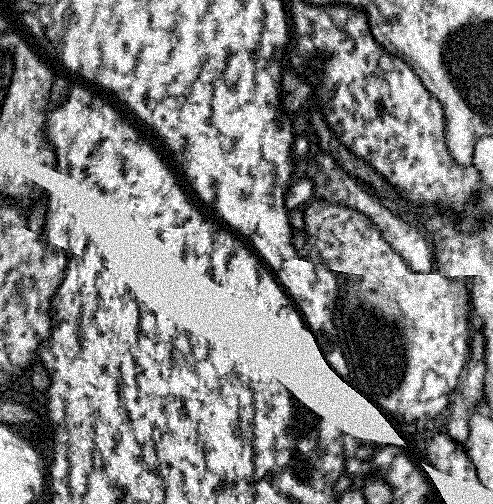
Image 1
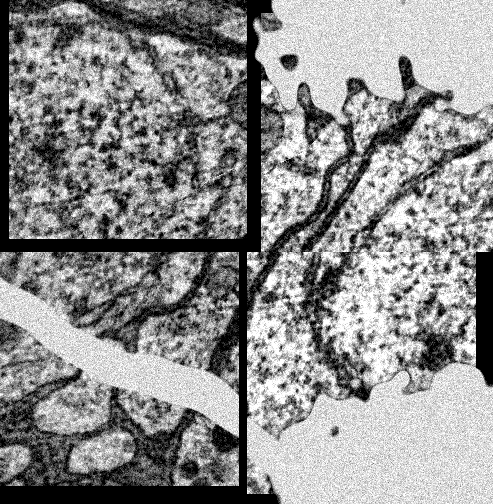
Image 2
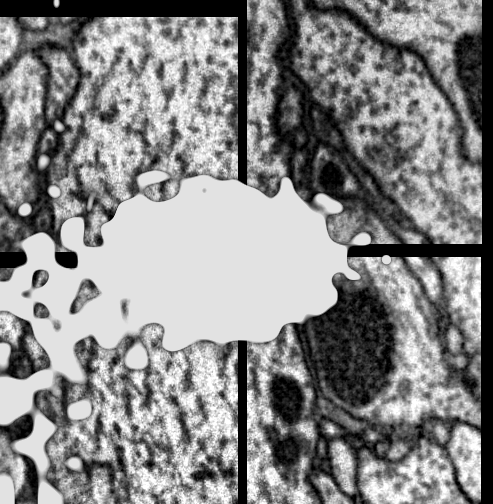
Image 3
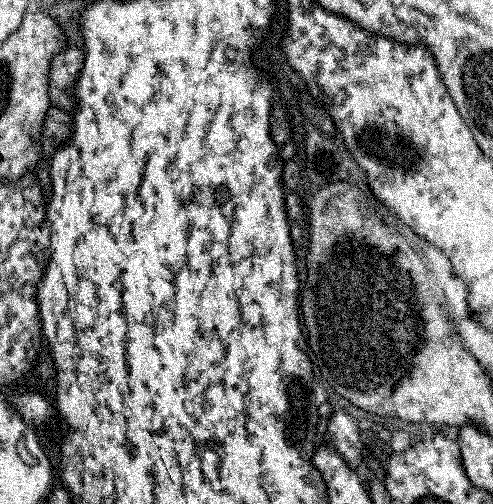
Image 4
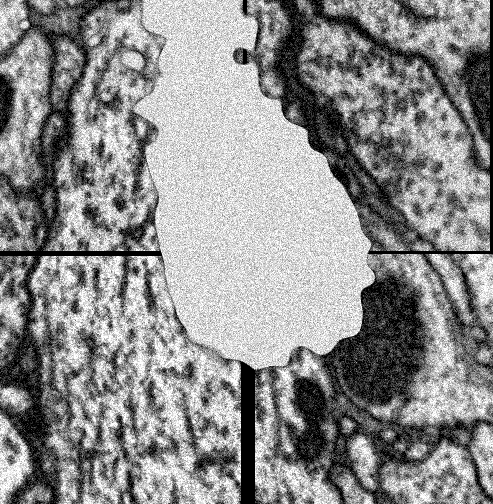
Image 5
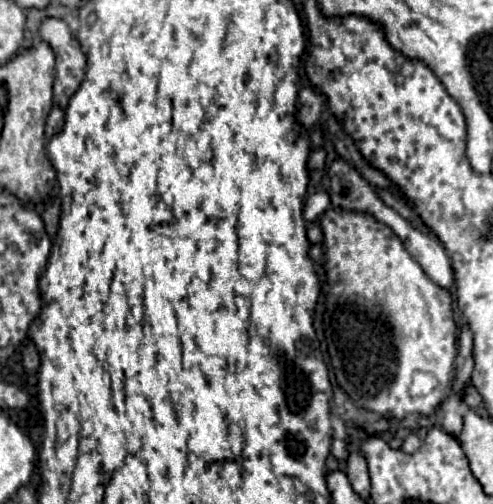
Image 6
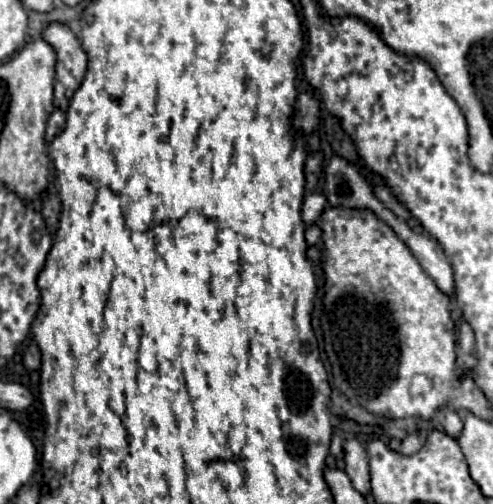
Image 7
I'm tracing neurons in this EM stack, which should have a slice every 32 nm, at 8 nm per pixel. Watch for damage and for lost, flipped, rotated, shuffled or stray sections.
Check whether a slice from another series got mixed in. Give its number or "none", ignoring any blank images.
2

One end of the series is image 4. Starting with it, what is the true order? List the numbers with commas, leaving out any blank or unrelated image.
4, 5, 3, 7, 6, 1

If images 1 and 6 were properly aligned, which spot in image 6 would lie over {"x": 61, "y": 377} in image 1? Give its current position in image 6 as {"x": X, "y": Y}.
{"x": 50, "y": 358}

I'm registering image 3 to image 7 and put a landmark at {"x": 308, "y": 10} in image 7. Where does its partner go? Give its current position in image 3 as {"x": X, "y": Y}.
{"x": 297, "y": 1}

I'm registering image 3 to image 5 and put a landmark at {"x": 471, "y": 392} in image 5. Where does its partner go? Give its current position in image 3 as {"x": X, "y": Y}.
{"x": 450, "y": 394}

